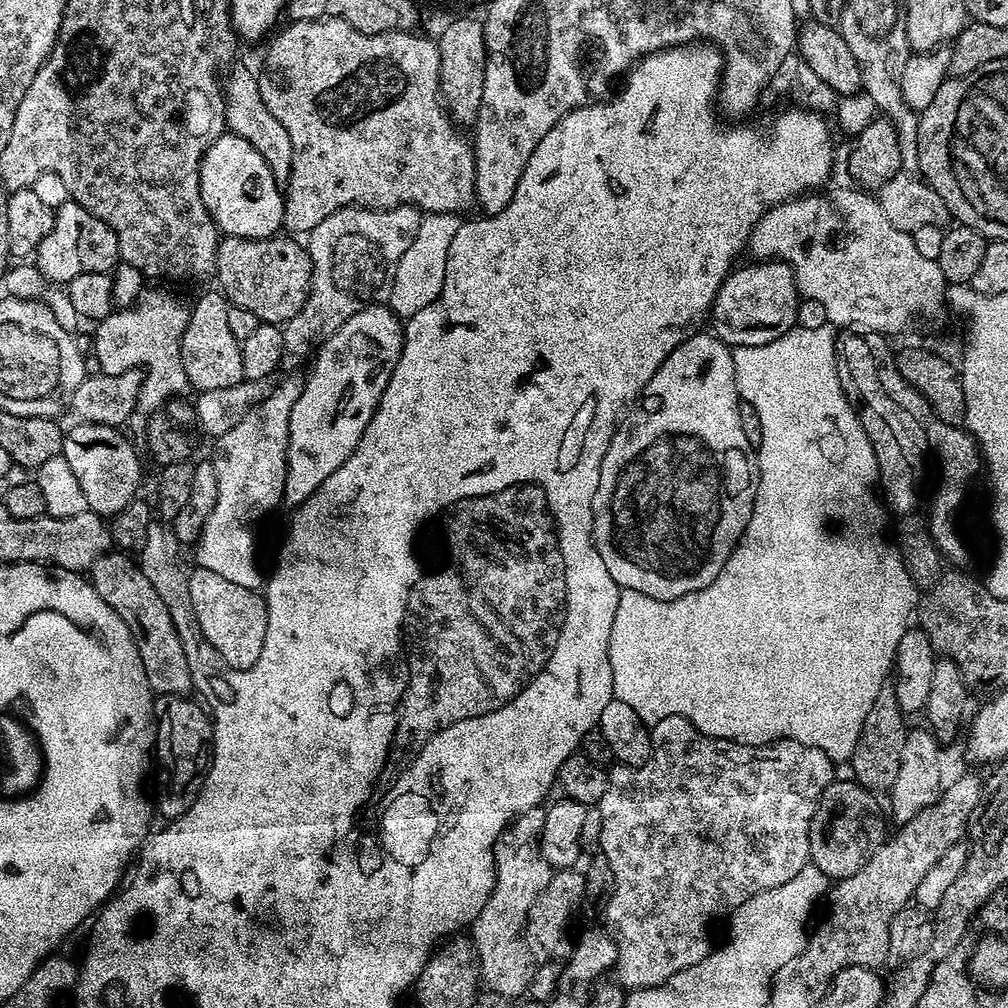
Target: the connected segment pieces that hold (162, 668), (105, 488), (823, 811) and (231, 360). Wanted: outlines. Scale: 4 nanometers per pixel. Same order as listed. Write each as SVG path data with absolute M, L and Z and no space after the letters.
M109 550L90 569L90 582L94 590L126 622L134 642L138 646L138 658L146 670L146 682L153 693L161 696L188 696L193 691L190 678L190 666L186 662L186 653L182 651L182 642L174 622L170 622L170 612L162 606L162 598L150 586L146 574L142 574L139 563L131 555L119 550Z
M76 422L64 434L64 460L70 462L70 470L74 470L74 478L82 485L82 494L86 494L88 511L96 512L98 515L111 518L117 516L126 505L137 499L136 487L140 484L140 462L136 458L137 449L128 436L119 427L111 424L90 424L87 422Z
M834 780L820 795L808 831L810 863L822 870L829 881L845 880L850 878L850 874L858 874L858 870L870 862L870 858L884 843L884 816L877 800L879 799L873 793L854 780Z
M220 290L202 293L197 298L196 305L191 305L188 325L181 336L181 360L188 383L196 392L222 390L244 379L241 340L234 338L230 322L226 319L229 307L228 300Z

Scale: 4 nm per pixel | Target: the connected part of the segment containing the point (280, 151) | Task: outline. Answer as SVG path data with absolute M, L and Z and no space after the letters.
M239 62L233 63L230 71L232 77L229 80L227 77L223 85L225 125L231 135L246 138L246 142L250 142L250 146L254 146L254 150L266 158L277 184L287 185L294 162L294 146L290 146L290 134L286 134L286 126L282 126L282 122L278 122L278 118L266 110L266 102L262 102L259 75Z

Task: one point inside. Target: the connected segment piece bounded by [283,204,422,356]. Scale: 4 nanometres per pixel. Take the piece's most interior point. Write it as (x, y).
(355, 253)

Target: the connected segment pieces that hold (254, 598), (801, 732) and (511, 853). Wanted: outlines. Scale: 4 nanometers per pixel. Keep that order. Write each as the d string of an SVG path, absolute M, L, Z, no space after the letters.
M199 566L193 569L188 572L188 585L197 629L230 666L254 666L254 662L258 662L258 654L262 654L262 642L266 642L268 608L264 604L263 595L255 588L237 586L235 582L221 578L214 574L214 570Z
M820 322L817 328L792 328L782 334L782 338L766 342L766 346L732 348L736 388L740 391L741 401L754 406L758 422L762 422L762 442L758 445L760 485L754 498L750 522L742 538L736 543L736 549L730 554L726 566L722 566L718 578L714 578L710 586L673 600L659 600L646 594L638 594L638 590L620 589L618 611L614 614L608 647L612 695L615 699L626 702L626 706L632 707L634 714L638 714L644 724L651 726L662 718L685 716L703 736L713 736L715 740L732 740L735 744L757 746L770 744L778 739L793 740L822 750L833 762L851 761L852 752L856 749L862 726L866 722L866 714L870 714L870 706L894 668L896 647L902 631L900 612L908 612L911 608L913 611L917 607L918 589L908 579L899 547L890 536L888 541L888 536L884 533L888 528L888 516L884 513L885 505L878 495L878 458L874 454L870 438L866 438L866 430L862 430L857 409L848 399L840 381L836 365L837 343L837 329L827 322Z
M531 808L517 816L497 838L492 847L496 881L486 906L482 906L478 918L470 925L480 980L488 983L500 996L523 997L530 986L530 978L534 978L536 964L528 943L524 941L524 924L528 921L530 906L534 906L538 894L546 890L554 871L540 853L542 822L546 822L544 808Z

